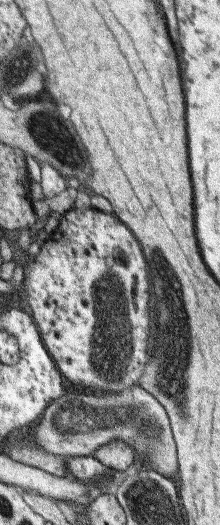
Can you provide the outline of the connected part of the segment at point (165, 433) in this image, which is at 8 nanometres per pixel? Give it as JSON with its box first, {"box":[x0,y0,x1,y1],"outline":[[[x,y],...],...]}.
{"box":[34,384,183,477],"outline":[[[139,384],[117,392],[87,392],[70,399],[62,395],[45,408],[35,429],[34,439],[53,455],[92,456],[94,451],[113,440],[123,440],[134,451],[147,457],[146,466],[161,475],[177,477],[183,471],[170,420],[165,408]]]}

